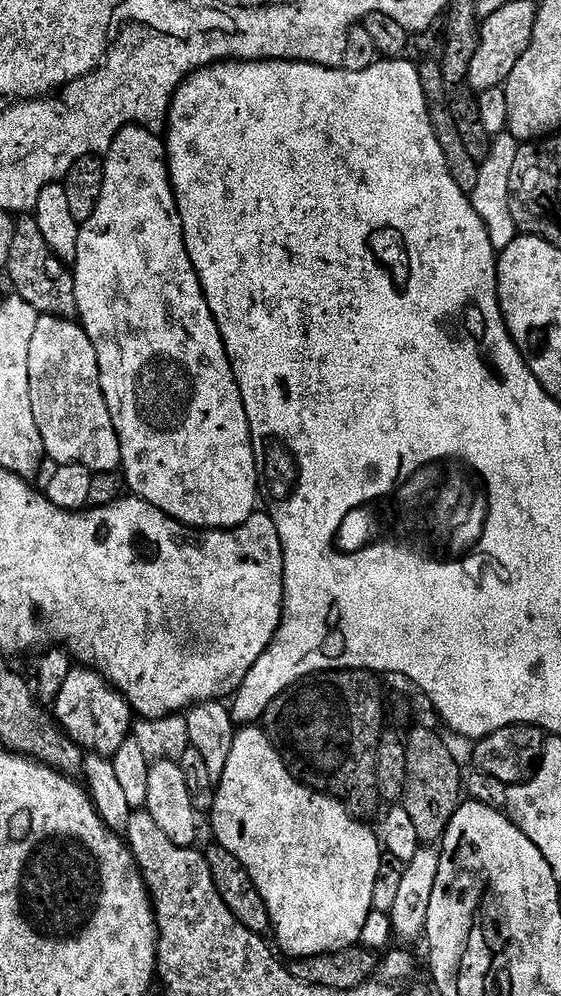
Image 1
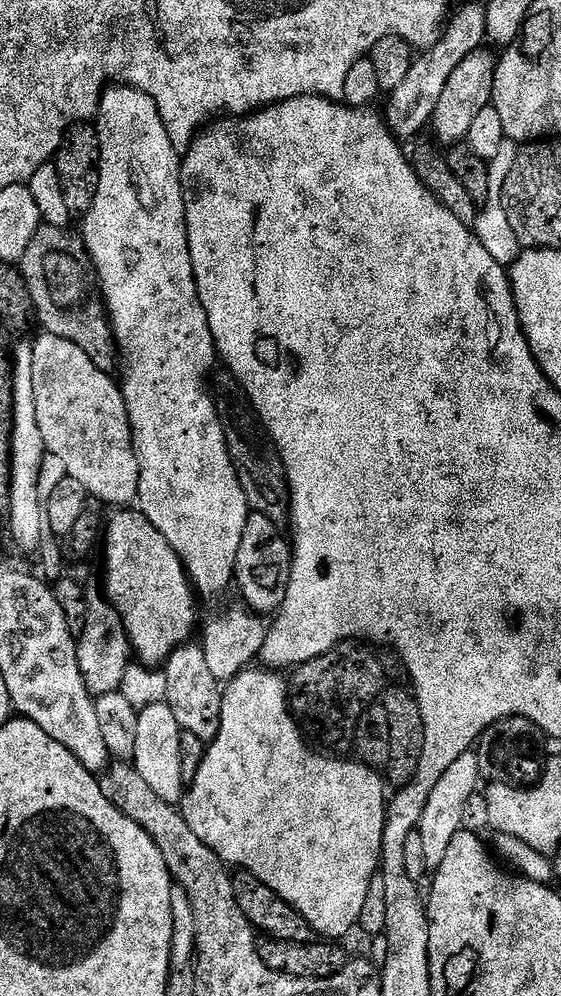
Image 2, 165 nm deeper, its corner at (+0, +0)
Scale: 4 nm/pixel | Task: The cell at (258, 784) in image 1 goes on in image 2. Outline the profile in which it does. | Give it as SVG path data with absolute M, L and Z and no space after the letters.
M249 667L227 681L218 734L207 745L198 774L178 807L190 830L194 830L225 865L252 872L254 878L266 882L274 894L294 906L294 910L310 922L317 937L336 942L341 939L339 936L359 925L370 878L378 874L386 780L367 764L355 759L335 760L332 757L335 755L313 747L288 707L285 677L280 677L283 675L279 671L256 667Z

